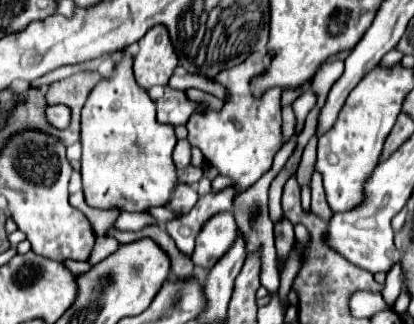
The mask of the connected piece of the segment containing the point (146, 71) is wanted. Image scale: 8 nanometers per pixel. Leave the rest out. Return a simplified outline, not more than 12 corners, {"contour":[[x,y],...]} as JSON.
{"contour":[[168,31],[138,41],[134,77],[144,89],[168,85],[178,59]]}

